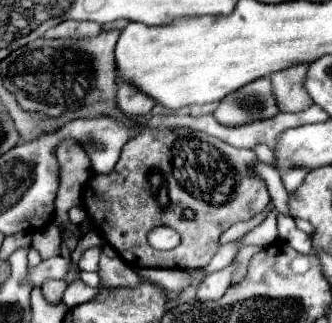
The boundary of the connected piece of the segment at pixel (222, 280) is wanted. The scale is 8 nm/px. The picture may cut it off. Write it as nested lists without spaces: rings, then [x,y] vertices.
[[[232,265],[228,269],[222,269],[222,271],[216,271],[212,275],[208,275],[200,285],[198,285],[198,291],[196,291],[196,299],[198,301],[208,301],[208,299],[220,299],[226,289],[230,287],[230,277],[232,277]]]

